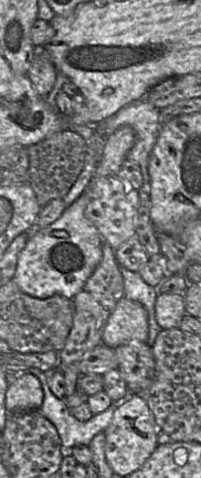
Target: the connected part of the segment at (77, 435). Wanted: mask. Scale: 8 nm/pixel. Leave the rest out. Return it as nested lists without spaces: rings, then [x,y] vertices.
[[[33,367],[27,368],[26,372],[40,381],[44,398],[39,411],[55,426],[66,452],[78,445],[88,446],[95,435],[105,432],[115,409],[121,403],[113,402],[105,411],[93,414],[88,421],[79,421],[72,416],[64,401],[52,393],[48,376],[43,371]]]

